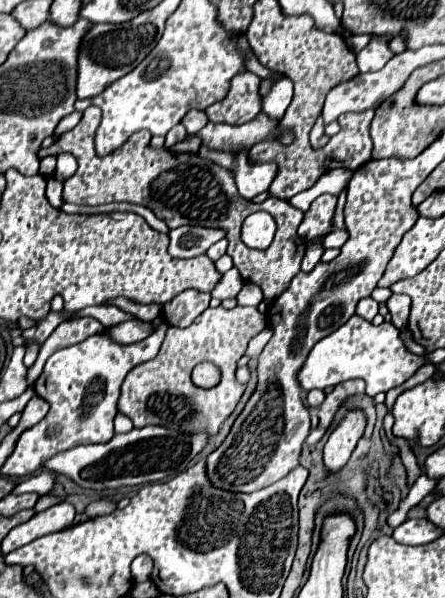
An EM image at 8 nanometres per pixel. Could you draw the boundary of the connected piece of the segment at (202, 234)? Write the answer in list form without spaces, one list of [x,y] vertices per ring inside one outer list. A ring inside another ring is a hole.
[[[179,226],[169,232],[171,238],[169,254],[175,258],[195,258],[205,254],[209,246],[213,246],[223,236],[225,236],[223,230],[201,228],[201,226]]]

